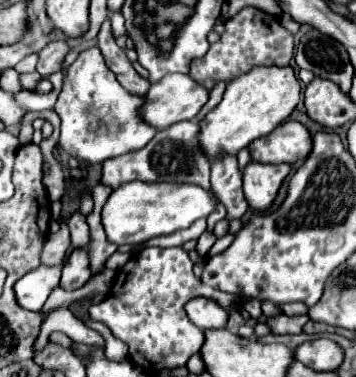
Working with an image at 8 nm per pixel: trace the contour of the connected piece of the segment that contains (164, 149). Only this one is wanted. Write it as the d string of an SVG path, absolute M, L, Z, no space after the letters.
M177 122L165 130L159 130L157 136L141 150L113 160L105 160L101 184L117 190L119 186L141 180L141 182L189 182L209 188L209 160L197 152L197 122Z

